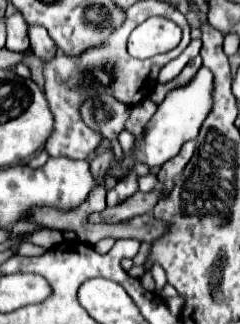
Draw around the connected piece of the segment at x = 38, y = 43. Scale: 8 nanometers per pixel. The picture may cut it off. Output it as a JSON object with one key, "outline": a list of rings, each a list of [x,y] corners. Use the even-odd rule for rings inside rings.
{"outline":[[[29,26],[29,38],[31,38],[31,50],[37,58],[41,58],[43,62],[53,60],[57,56],[55,50],[55,42],[49,38],[49,34],[39,28],[39,26]]]}

